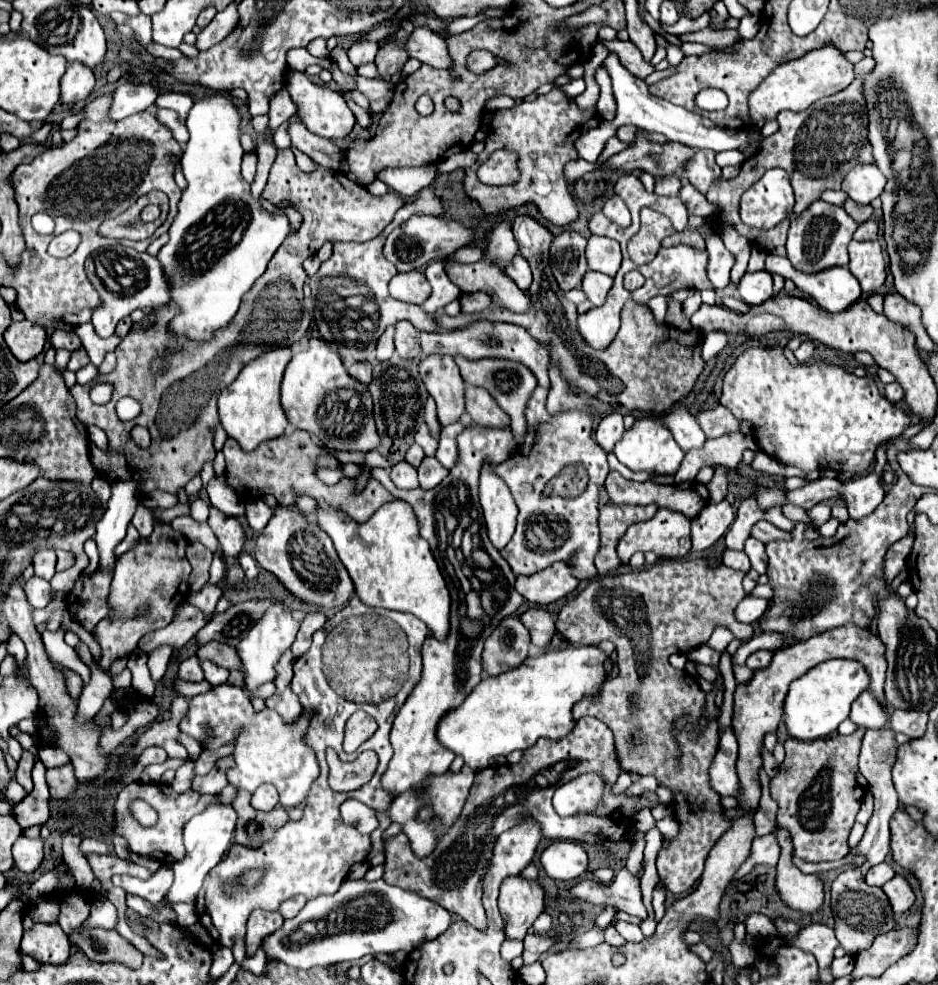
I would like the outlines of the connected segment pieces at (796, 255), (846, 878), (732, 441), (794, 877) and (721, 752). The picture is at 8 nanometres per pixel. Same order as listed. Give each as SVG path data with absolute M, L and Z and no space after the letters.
M815 201L807 211L801 215L791 217L791 227L787 235L787 259L797 271L821 271L827 267L835 265L847 265L849 255L847 255L847 245L857 229L857 223L847 215L843 207L825 203L825 201Z
M849 867L835 879L835 883L831 885L831 909L835 917L835 935L847 955L855 955L871 947L877 935L887 933L895 927L889 899L885 897L881 887L869 887L865 883L859 867Z
M735 433L735 435L717 437L717 439L707 439L703 449L685 453L683 463L681 463L679 471L675 473L675 483L693 481L695 473L705 465L709 465L709 467L713 467L713 465L737 467L745 449L757 451L755 439L751 439L751 435Z
M775 827L773 833L777 835L777 841L781 845L781 859L777 863L777 881L775 891L779 899L793 911L803 913L815 913L823 905L823 881L817 875L805 875L801 873L793 861L791 861L791 839L787 831L781 827Z
M729 727L721 733L717 755L709 767L711 787L719 795L737 795L739 783L737 783L735 761L737 761L737 741L735 741L733 729Z

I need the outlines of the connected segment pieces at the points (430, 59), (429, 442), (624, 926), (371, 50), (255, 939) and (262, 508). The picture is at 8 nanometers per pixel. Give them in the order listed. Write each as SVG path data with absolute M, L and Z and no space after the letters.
M415 25L413 33L407 37L405 51L409 57L415 57L431 67L443 69L451 65L451 57L447 53L445 41L439 35L435 35L427 25Z
M425 423L419 427L419 431L417 431L417 435L415 435L415 443L423 447L425 455L433 455L435 449L437 449L437 441L429 435L429 429L427 429Z
M613 921L613 927L627 941L641 941L643 939L643 933L637 925L631 925L631 923L625 923L625 921Z
M355 43L355 45L349 47L347 55L349 55L349 61L359 67L359 65L373 63L373 59L377 55L377 49L379 49L377 43Z
M254 910L247 921L247 955L255 955L259 949L261 939L271 935L271 931L277 931L277 927L283 925L283 917L278 911L266 912L263 910Z
M261 499L249 501L245 507L247 507L247 513L245 513L247 521L249 521L251 529L255 529L255 531L261 531L267 525L267 521L271 519L271 515L273 515L273 511Z

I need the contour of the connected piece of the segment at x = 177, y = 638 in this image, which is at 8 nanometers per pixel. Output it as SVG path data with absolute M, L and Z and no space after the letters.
M183 603L183 605L179 605L175 609L175 617L167 627L163 627L159 631L153 631L153 633L147 633L147 635L141 637L139 649L143 653L151 653L161 645L181 649L191 637L195 637L195 633L205 623L207 623L207 617L199 609L191 607L189 603Z

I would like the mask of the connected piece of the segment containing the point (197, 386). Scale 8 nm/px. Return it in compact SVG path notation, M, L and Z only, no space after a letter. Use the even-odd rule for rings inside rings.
M279 149L263 197L275 205L289 201L291 207L301 213L301 225L297 231L287 235L279 251L273 255L263 279L259 279L259 283L255 283L255 287L251 287L251 291L243 297L243 307L239 307L239 315L235 315L231 327L219 331L211 343L191 347L187 355L179 355L179 359L171 363L171 371L167 371L167 375L151 375L149 363L155 357L155 351L163 351L167 345L167 319L175 315L171 303L161 305L141 321L133 323L129 335L115 349L117 367L111 373L97 375L87 385L75 383L71 387L71 395L77 403L77 419L85 425L99 425L109 437L109 447L105 451L95 445L89 447L91 463L107 479L107 483L117 483L114 475L130 474L131 469L132 474L139 474L132 479L141 483L159 483L161 491L177 495L181 487L199 475L203 465L215 459L213 431L219 425L215 405L219 391L235 381L241 365L247 365L271 349L291 347L305 335L305 321L299 321L303 315L303 283L307 279L303 261L315 255L325 241L369 241L377 237L405 203L393 193L373 197L365 187L353 183L341 171L319 167L313 173L303 173L297 167L291 149ZM151 319L155 319L153 325ZM97 383L113 385L113 397L105 405L95 405L89 399L89 391ZM121 397L133 397L141 403L141 413L133 421L125 423L117 417L115 403ZM133 425L143 425L149 429L149 449L137 449L133 445L135 453L127 451L129 431Z

